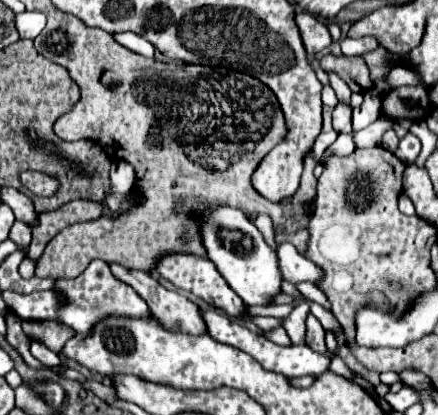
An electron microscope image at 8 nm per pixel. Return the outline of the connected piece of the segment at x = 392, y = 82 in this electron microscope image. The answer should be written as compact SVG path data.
M397 66L392 68L386 82L393 88L403 85L416 86L420 82L420 76L407 66Z

